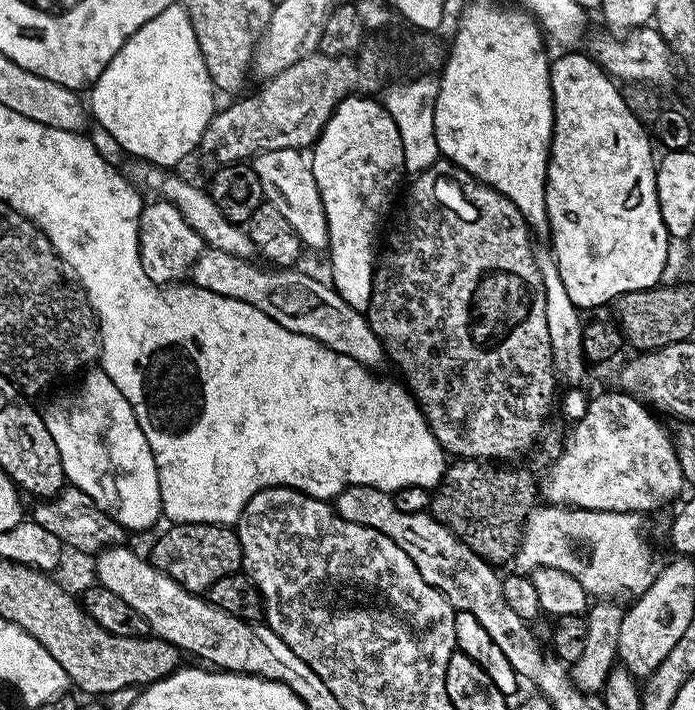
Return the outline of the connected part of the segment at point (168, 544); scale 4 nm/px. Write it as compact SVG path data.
M172 524L153 542L150 559L162 574L197 594L207 593L218 578L226 578L226 574L242 568L242 550L236 529L222 524Z

